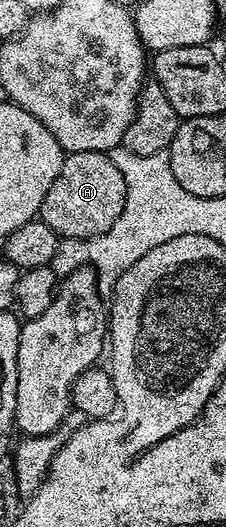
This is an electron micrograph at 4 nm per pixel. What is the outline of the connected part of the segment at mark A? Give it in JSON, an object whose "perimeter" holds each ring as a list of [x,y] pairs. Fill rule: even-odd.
{"perimeter":[[[79,151],[66,156],[51,191],[41,204],[39,220],[47,223],[58,238],[70,241],[86,241],[103,235],[115,227],[115,219],[123,215],[125,206],[125,184],[119,167],[115,167],[109,153],[99,151]]]}

